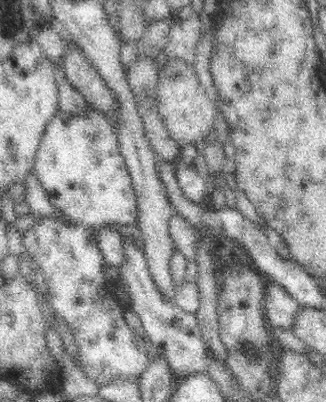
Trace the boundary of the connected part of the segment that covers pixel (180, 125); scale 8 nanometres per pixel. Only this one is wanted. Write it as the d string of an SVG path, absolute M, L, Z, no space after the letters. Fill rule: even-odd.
M169 58L166 63L157 67L159 75L156 85L157 109L168 134L178 146L194 145L212 139L214 120L217 115L216 101L208 96L202 88L193 65L181 58Z

